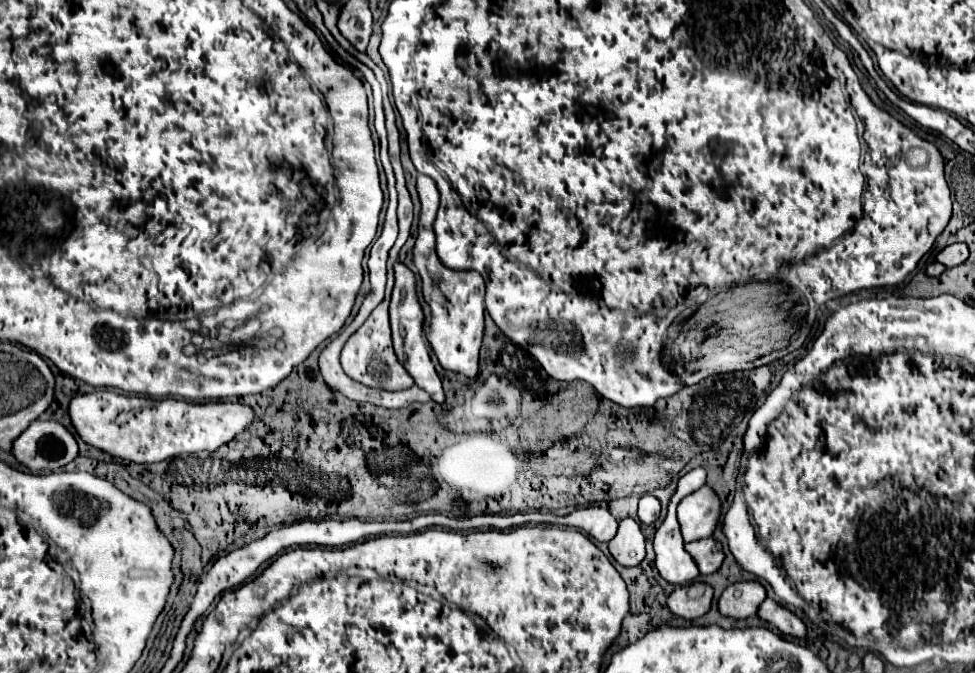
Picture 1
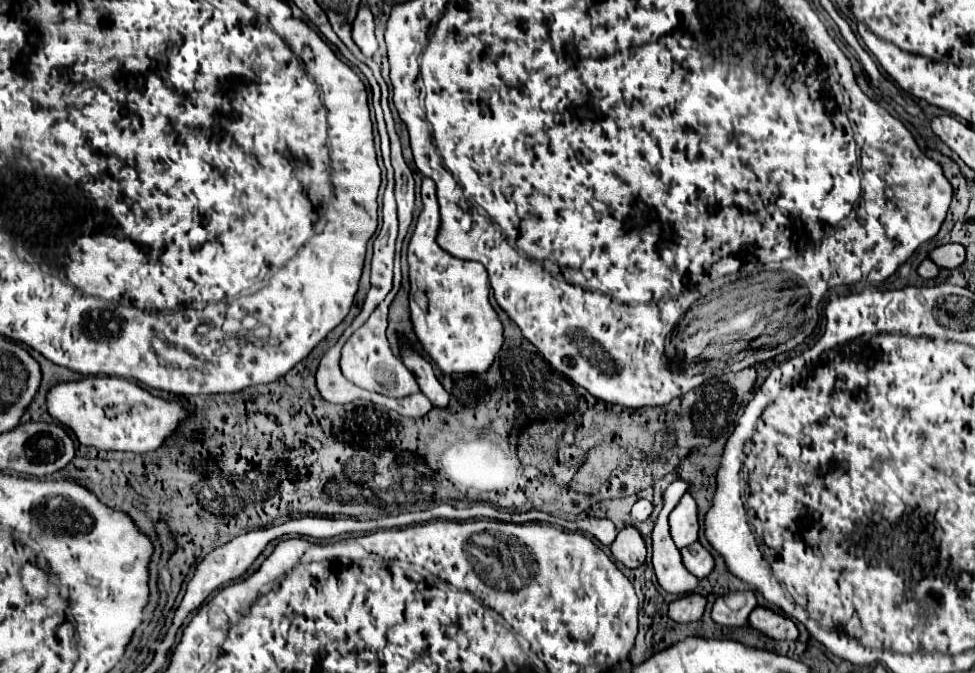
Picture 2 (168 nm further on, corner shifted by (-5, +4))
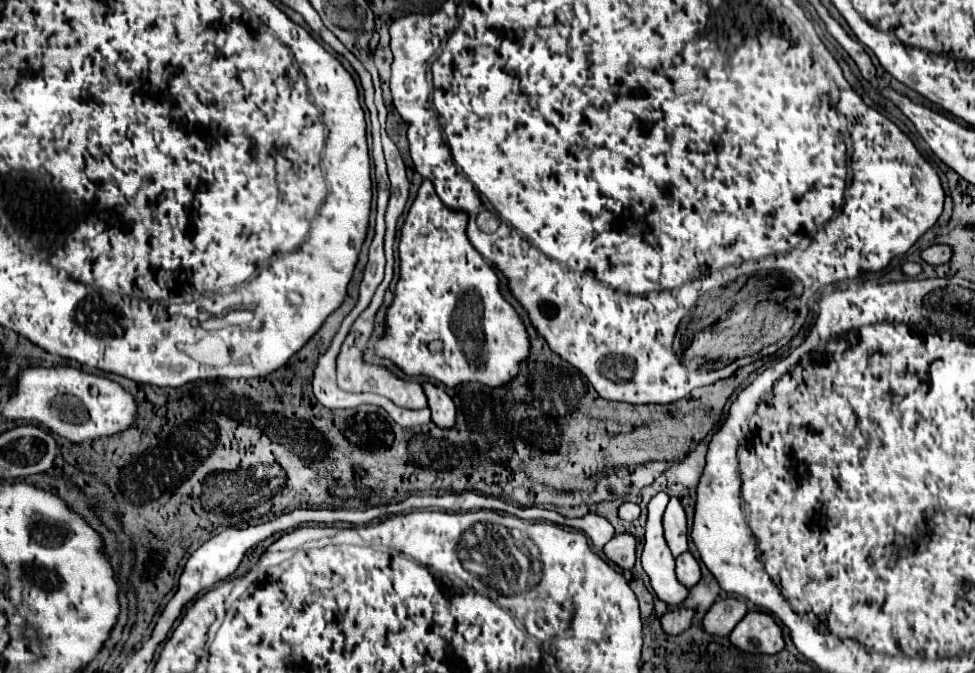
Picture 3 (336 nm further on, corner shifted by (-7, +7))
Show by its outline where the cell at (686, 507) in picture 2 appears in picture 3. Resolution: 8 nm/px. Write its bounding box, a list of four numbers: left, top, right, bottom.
[664,499,688,557]

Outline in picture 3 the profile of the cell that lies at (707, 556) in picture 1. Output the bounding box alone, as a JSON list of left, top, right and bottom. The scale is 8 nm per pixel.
[676,551,700,589]

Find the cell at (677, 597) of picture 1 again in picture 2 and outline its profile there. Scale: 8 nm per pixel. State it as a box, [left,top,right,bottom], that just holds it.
[668,592,706,624]

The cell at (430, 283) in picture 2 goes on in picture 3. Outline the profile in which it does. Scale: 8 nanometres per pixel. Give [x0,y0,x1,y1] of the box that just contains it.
[374,179,530,389]

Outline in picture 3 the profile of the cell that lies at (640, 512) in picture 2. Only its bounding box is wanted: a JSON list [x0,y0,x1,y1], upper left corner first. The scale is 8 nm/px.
[618,503,640,521]

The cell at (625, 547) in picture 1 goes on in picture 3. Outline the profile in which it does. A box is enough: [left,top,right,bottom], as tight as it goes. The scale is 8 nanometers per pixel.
[604,533,636,569]

